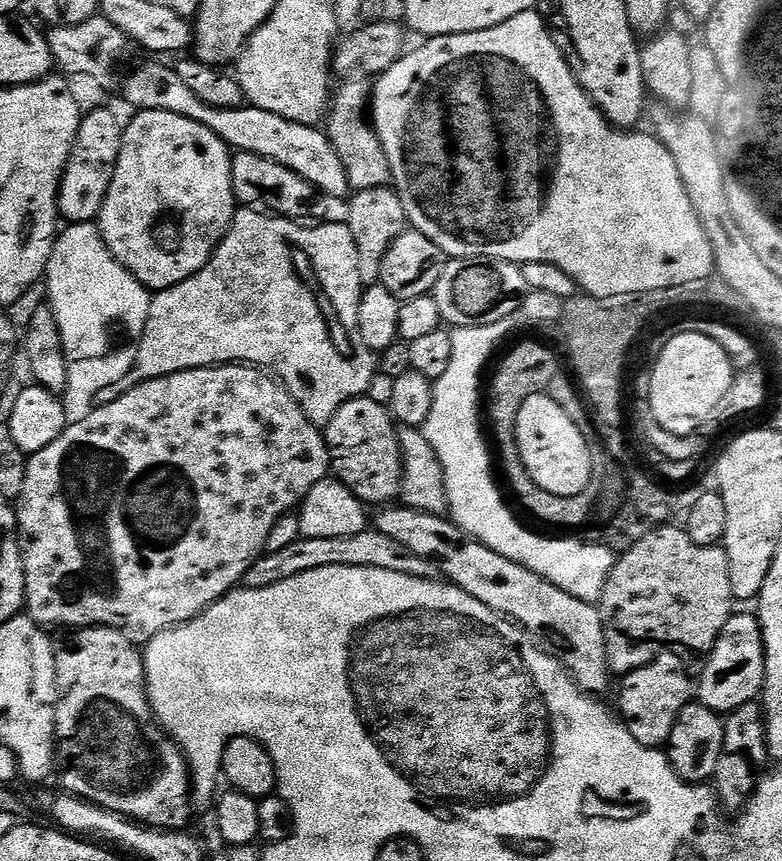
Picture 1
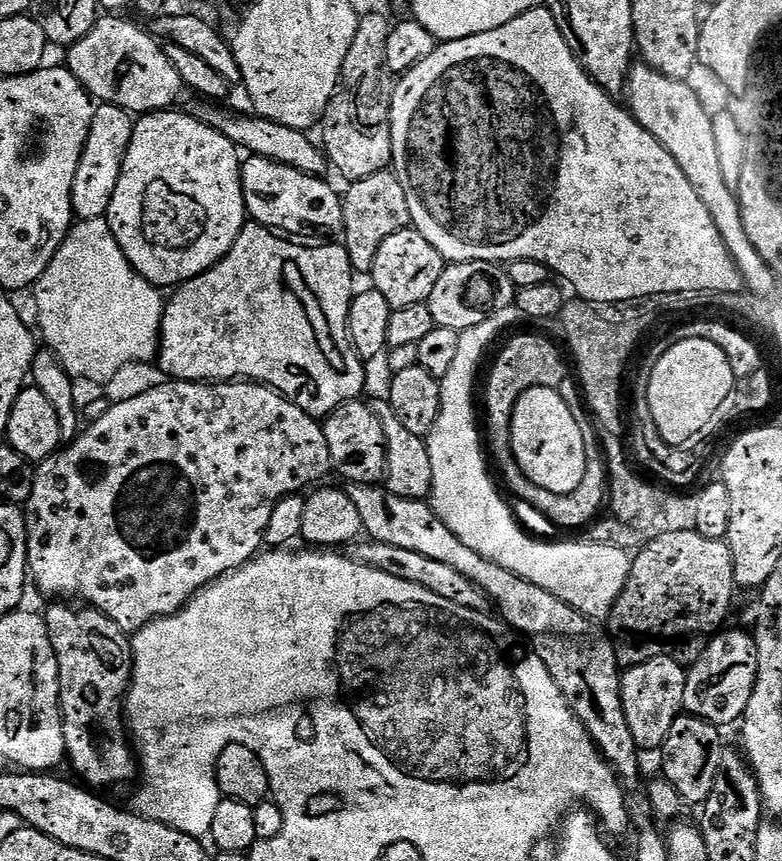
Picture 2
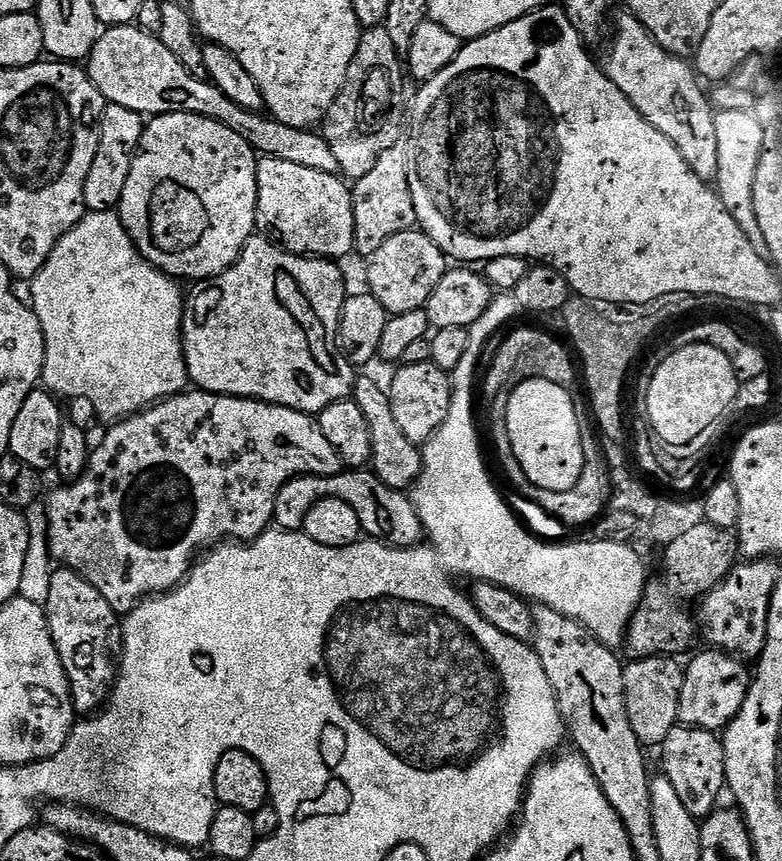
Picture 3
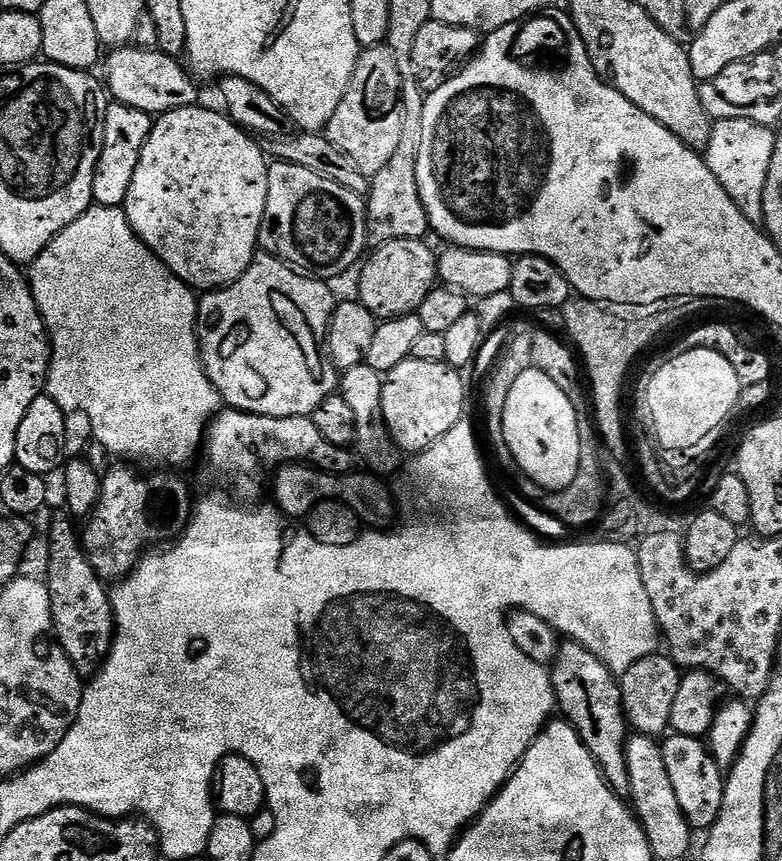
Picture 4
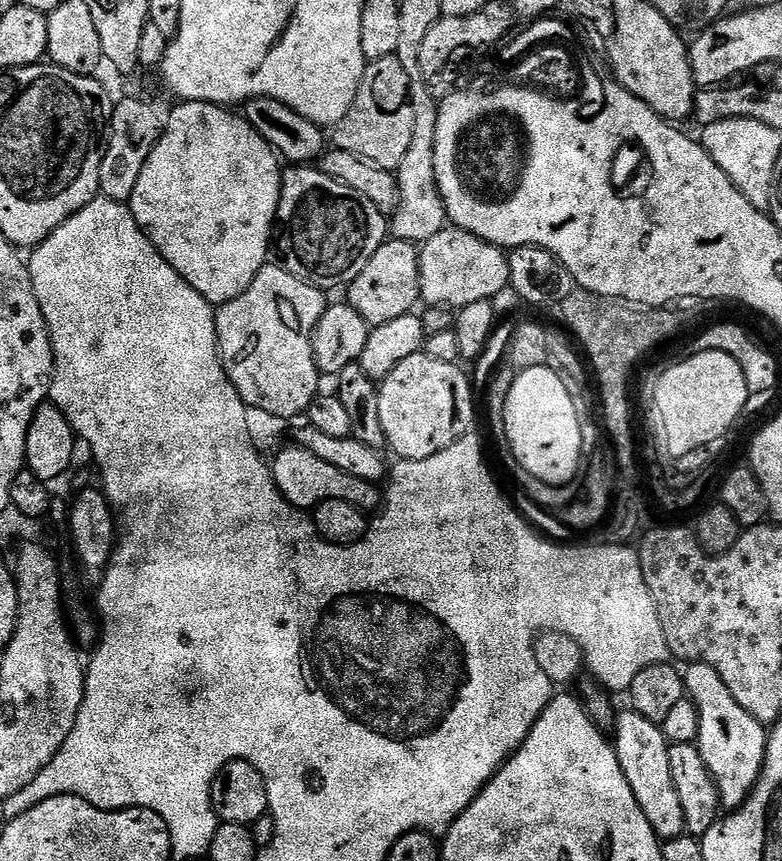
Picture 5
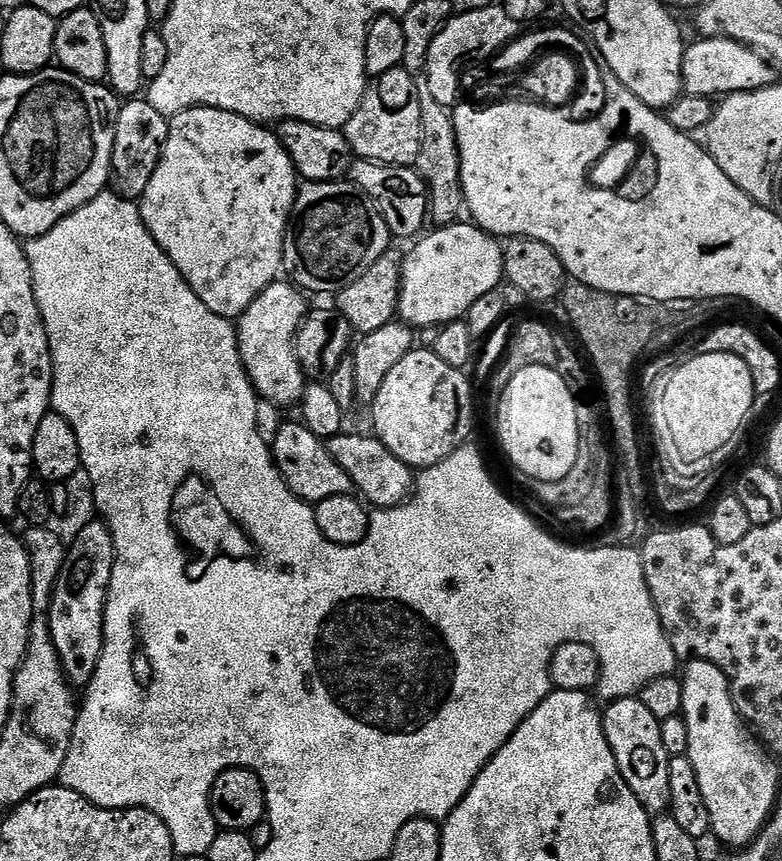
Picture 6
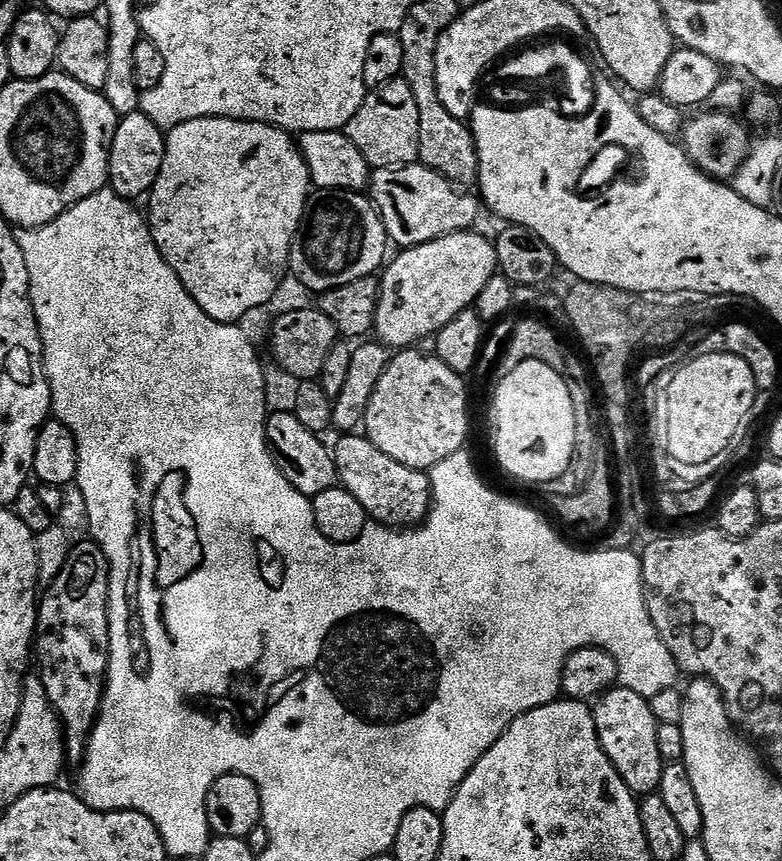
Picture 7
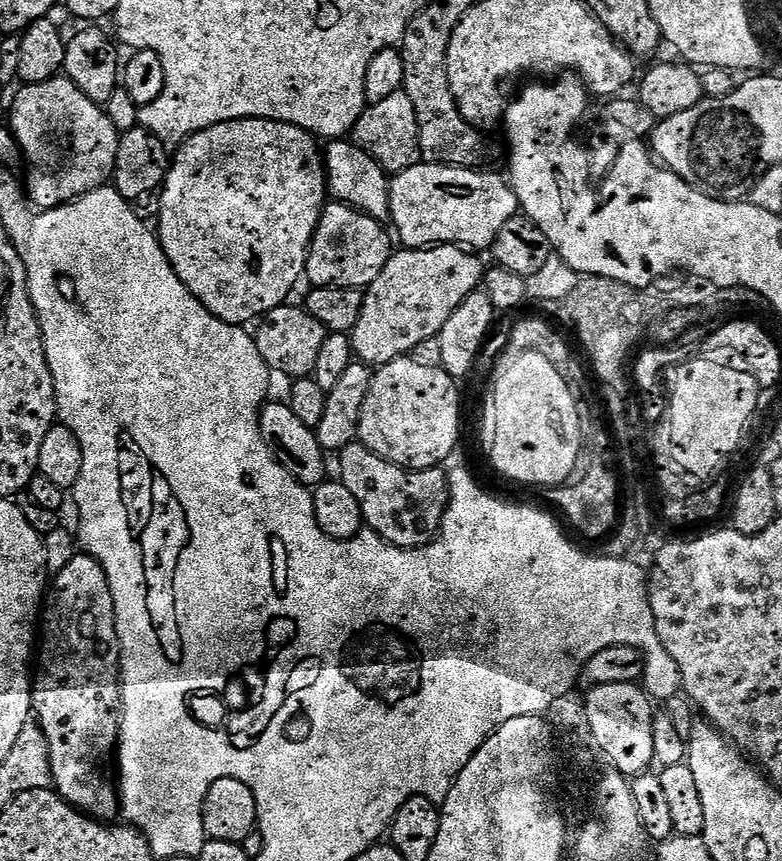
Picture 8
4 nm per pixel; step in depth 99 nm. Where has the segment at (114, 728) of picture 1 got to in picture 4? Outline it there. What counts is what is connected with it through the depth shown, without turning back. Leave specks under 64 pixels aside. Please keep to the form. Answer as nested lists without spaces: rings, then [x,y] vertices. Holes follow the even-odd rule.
[[[64,510],[52,520],[52,529],[48,532],[48,540],[52,543],[52,561],[48,564],[46,583],[52,591],[54,631],[59,642],[77,669],[88,674],[108,659],[112,641],[116,638],[116,615],[112,612],[109,589],[104,589],[107,588],[105,581],[88,561],[82,547],[81,529],[78,524],[76,528],[75,523],[77,521]]]

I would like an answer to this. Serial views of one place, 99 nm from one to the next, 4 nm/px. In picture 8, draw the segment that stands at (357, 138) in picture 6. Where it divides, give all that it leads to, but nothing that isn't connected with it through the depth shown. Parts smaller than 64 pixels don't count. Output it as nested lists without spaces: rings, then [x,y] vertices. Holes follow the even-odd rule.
[[[403,90],[390,94],[390,98],[382,98],[382,102],[368,104],[350,136],[363,152],[370,154],[370,158],[374,158],[374,162],[378,162],[378,166],[382,166],[389,174],[410,170],[410,166],[418,166],[424,159],[418,114],[414,114],[414,102],[410,102]]]

